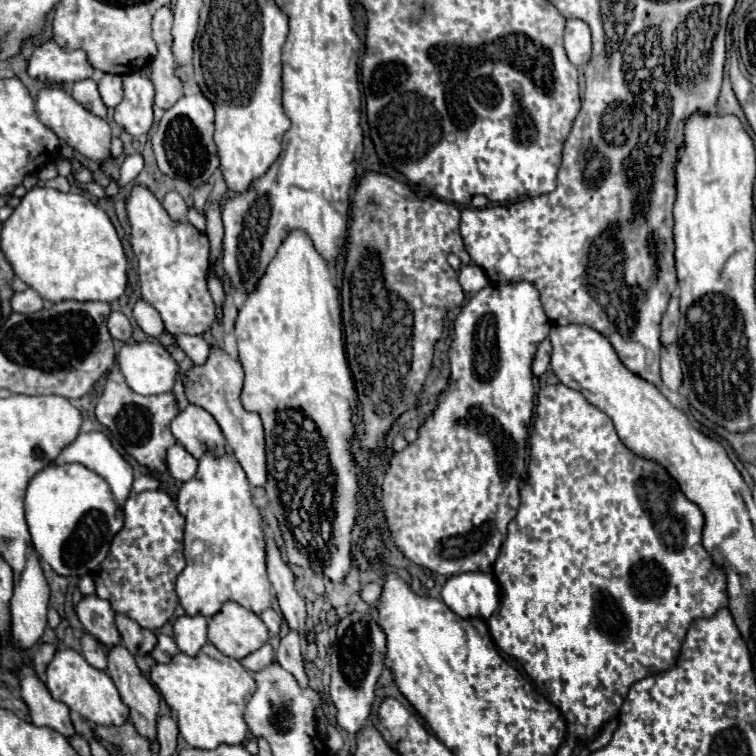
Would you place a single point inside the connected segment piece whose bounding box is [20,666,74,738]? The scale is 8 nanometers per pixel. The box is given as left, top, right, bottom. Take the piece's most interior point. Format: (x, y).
(45, 711)

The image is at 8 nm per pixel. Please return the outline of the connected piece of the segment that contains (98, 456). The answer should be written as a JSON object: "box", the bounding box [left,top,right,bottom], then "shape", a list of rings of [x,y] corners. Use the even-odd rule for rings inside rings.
{"box":[26,432,132,576],"shape":[[[80,432],[78,438],[68,444],[54,462],[38,472],[26,490],[26,520],[34,540],[34,548],[41,560],[52,566],[62,576],[86,576],[92,574],[106,558],[114,534],[124,526],[124,502],[132,488],[132,466],[112,446],[102,432]]]}

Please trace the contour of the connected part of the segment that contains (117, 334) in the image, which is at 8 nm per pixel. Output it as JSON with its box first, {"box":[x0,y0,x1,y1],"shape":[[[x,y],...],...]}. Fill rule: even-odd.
{"box":[106,312,132,342],"shape":[[[110,312],[108,320],[106,320],[106,326],[108,326],[112,338],[116,338],[116,340],[128,342],[132,338],[132,326],[122,312]]]}

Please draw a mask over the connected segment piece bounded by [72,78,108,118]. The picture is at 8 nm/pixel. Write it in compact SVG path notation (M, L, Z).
M86 78L86 80L78 80L74 82L74 88L72 88L72 96L74 100L78 100L84 108L88 108L92 114L100 116L100 118L106 118L106 104L102 102L100 94L98 94L98 86L92 78Z

